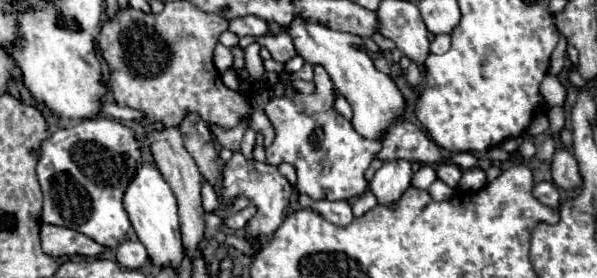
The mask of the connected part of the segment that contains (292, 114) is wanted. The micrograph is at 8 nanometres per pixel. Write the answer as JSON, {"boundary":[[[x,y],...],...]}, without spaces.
{"boundary":[[[315,68],[315,70],[317,72],[315,72],[313,82],[315,82],[317,90],[313,94],[297,94],[297,98],[293,98],[293,100],[273,98],[265,106],[265,114],[269,116],[269,120],[273,122],[273,128],[275,128],[275,142],[269,146],[269,150],[265,150],[267,160],[273,166],[281,164],[281,162],[293,164],[297,170],[297,190],[311,198],[353,200],[353,198],[361,196],[369,186],[369,182],[365,180],[365,170],[371,164],[371,160],[375,158],[375,154],[381,150],[381,142],[359,136],[355,132],[355,128],[351,126],[351,122],[333,110],[333,98],[335,98],[333,82],[329,80],[329,74],[325,70],[321,70],[321,68]]]}

